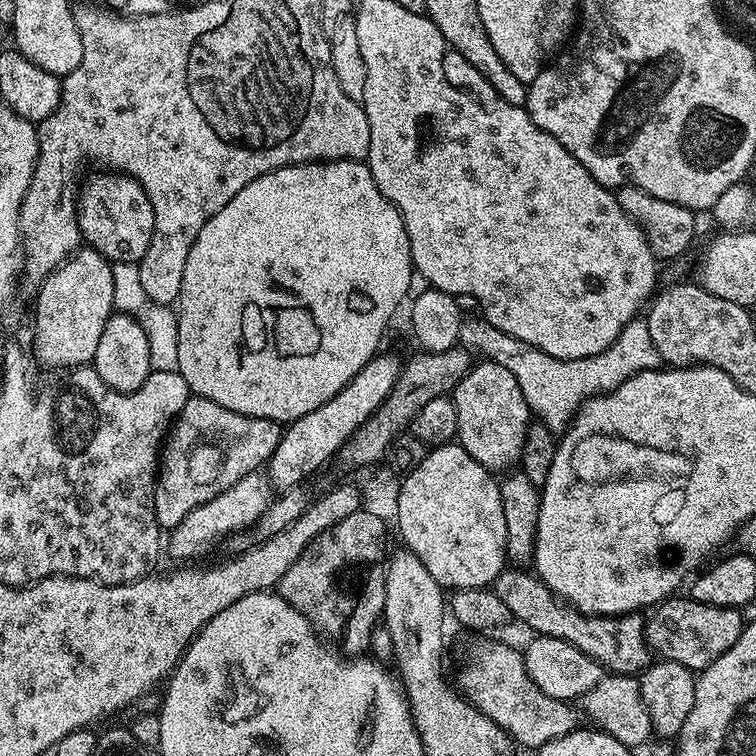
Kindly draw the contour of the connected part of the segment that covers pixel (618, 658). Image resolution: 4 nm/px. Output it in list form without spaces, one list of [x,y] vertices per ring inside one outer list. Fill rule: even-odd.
[[[507,567],[492,581],[490,590],[505,603],[515,621],[526,624],[535,635],[562,638],[617,675],[637,675],[651,663],[652,652],[644,636],[644,620],[637,613],[622,617],[588,616],[553,595],[539,577],[522,568]]]

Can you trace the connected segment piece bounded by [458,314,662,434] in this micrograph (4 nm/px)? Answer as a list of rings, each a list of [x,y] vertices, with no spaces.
[[[475,314],[472,318],[465,317],[459,326],[459,345],[471,353],[478,354],[487,360],[498,362],[514,374],[518,382],[518,387],[522,389],[522,398],[526,398],[528,411],[539,423],[546,425],[553,434],[560,434],[571,425],[572,417],[575,416],[579,406],[576,404],[576,392],[593,392],[595,396],[602,395],[603,392],[612,392],[626,378],[630,378],[639,372],[648,372],[651,368],[661,367],[662,361],[654,342],[648,333],[647,319],[637,318],[624,327],[622,334],[618,334],[609,348],[602,350],[602,354],[594,354],[590,358],[578,358],[577,360],[559,360],[526,342],[520,342],[516,338],[504,335],[496,326],[491,326],[483,316]]]

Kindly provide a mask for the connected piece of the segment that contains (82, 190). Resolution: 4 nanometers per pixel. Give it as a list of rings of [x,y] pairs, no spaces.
[[[111,170],[96,171],[100,172],[89,175],[78,188],[76,221],[81,241],[112,264],[139,265],[147,257],[144,255],[148,247],[153,247],[158,232],[150,198],[146,198],[146,190],[132,176]]]

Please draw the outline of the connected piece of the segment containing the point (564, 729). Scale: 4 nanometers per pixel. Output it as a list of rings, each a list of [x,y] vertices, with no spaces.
[[[484,644],[474,649],[468,660],[468,668],[460,672],[458,688],[472,707],[494,721],[521,749],[535,750],[546,746],[546,742],[554,742],[554,738],[562,738],[582,724],[581,713],[569,701],[550,698],[550,694],[542,694],[542,690],[534,686],[519,647]]]

